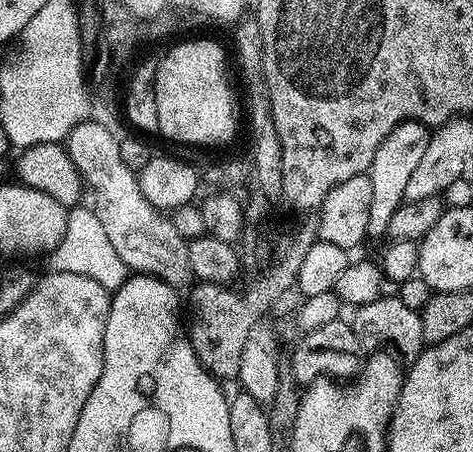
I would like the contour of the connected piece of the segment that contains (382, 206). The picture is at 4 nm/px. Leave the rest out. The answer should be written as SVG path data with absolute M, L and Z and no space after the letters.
M409 118L401 120L380 142L368 169L372 186L372 206L368 210L367 233L382 232L390 222L392 214L406 200L408 182L416 170L416 165L420 162L420 157L424 155L424 150L428 150L431 135L431 129L421 120Z

